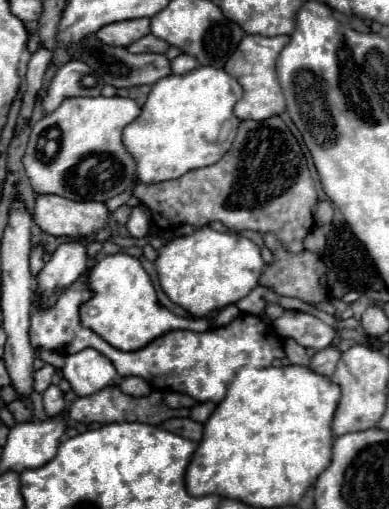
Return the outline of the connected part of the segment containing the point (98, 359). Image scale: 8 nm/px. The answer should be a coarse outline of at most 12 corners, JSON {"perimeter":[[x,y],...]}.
{"perimeter":[[95,348],[65,356],[63,376],[77,396],[121,384]]}

